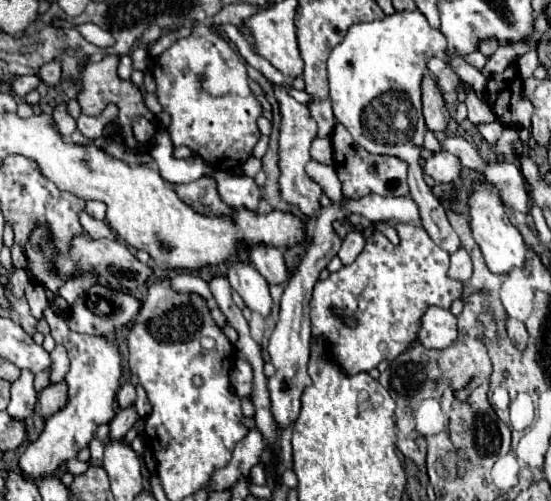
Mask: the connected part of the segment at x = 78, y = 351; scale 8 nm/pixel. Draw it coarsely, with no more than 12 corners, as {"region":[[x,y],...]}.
{"region":[[43,309],[71,359],[69,403],[19,457],[19,473],[55,475],[113,419],[121,357],[105,337]]}

